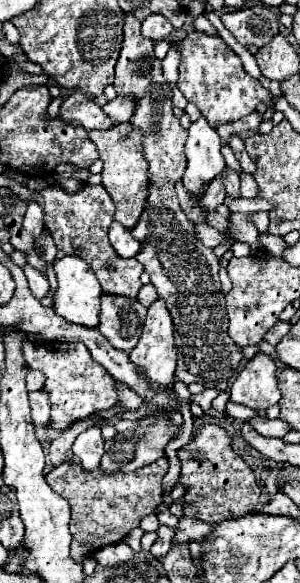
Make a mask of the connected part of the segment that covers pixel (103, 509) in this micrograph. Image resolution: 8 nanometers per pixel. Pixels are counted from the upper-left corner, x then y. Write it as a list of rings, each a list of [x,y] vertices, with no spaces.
[[[69,455],[59,467],[55,467],[45,479],[63,499],[71,505],[70,532],[72,534],[71,555],[73,561],[83,561],[85,557],[97,553],[105,545],[113,545],[123,541],[129,531],[139,527],[139,521],[145,515],[151,515],[155,507],[163,501],[163,487],[161,479],[167,473],[169,461],[161,457],[159,461],[133,471],[133,473],[103,473],[95,469],[85,473],[79,463],[73,461]]]

